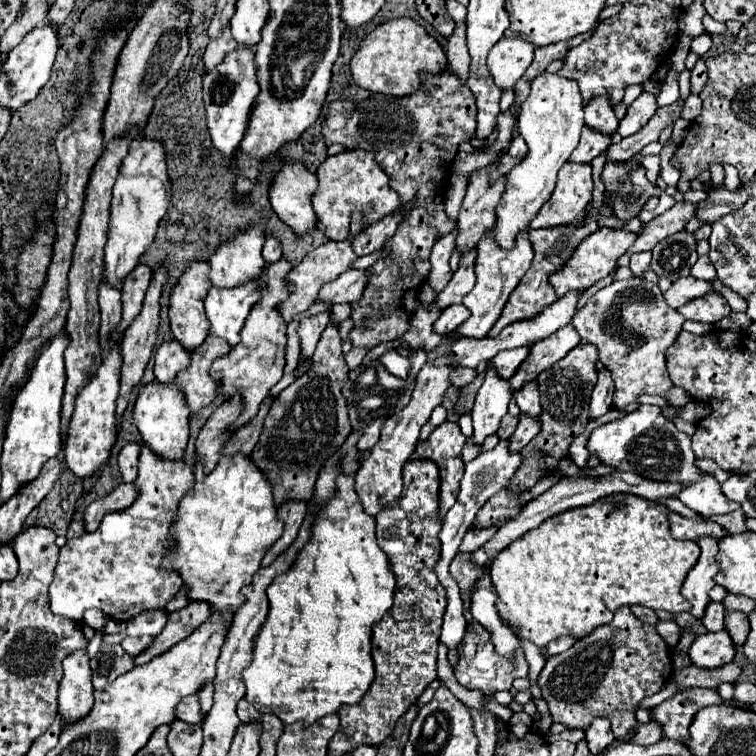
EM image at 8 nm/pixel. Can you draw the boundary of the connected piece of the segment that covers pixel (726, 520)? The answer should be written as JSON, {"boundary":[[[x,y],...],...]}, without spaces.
{"boundary":[[[735,510],[731,514],[725,514],[725,516],[719,516],[719,518],[711,518],[711,520],[715,520],[717,524],[721,524],[729,534],[737,534],[737,532],[749,530],[745,526],[745,514],[743,514],[743,510]]]}

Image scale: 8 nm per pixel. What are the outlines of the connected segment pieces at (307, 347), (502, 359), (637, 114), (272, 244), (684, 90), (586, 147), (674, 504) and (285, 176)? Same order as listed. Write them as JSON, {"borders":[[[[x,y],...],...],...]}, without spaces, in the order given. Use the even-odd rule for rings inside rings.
{"borders":[[[[317,314],[311,318],[301,318],[297,334],[301,340],[301,358],[311,358],[311,354],[315,352],[315,346],[321,338],[321,332],[327,328],[329,324],[329,314]]],[[[521,346],[519,350],[505,350],[491,358],[491,366],[495,366],[499,378],[511,378],[511,374],[515,374],[515,370],[527,358],[527,354],[529,354],[527,346]]],[[[641,92],[641,96],[629,106],[625,118],[619,122],[617,132],[623,138],[637,134],[651,120],[651,116],[655,114],[655,110],[657,110],[655,96],[653,94],[647,94],[647,92]]],[[[273,236],[267,238],[267,240],[265,240],[265,246],[263,246],[263,258],[265,258],[265,262],[267,262],[267,264],[273,264],[273,262],[277,262],[281,256],[283,256],[283,252],[281,252],[279,240],[273,238]]],[[[685,69],[680,75],[678,79],[679,90],[680,90],[680,99],[685,101],[687,97],[690,95],[690,76],[691,71]]],[[[583,130],[581,140],[573,154],[569,156],[569,162],[577,164],[589,164],[593,158],[597,158],[607,146],[611,144],[611,138],[603,138],[603,134],[595,134],[593,130]]],[[[663,498],[663,504],[675,514],[681,514],[685,518],[695,518],[695,514],[691,514],[691,510],[687,510],[687,506],[683,506],[683,502],[679,502],[677,498]]],[[[291,162],[283,166],[269,186],[269,204],[273,212],[295,230],[295,234],[307,234],[311,226],[317,226],[317,218],[311,206],[311,194],[317,188],[317,176],[305,168],[303,162]]]]}

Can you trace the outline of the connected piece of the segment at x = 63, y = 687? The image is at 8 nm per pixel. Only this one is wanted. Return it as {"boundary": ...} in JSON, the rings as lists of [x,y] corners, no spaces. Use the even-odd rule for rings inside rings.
{"boundary":[[[87,648],[75,650],[63,660],[63,680],[59,684],[59,714],[61,722],[83,718],[93,706],[93,684],[89,670]]]}

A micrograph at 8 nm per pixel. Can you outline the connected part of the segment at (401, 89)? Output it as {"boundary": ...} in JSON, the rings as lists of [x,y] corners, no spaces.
{"boundary":[[[397,18],[379,24],[359,42],[359,48],[351,58],[351,76],[361,88],[369,92],[403,96],[403,94],[413,94],[419,88],[421,70],[439,74],[439,70],[445,70],[445,66],[447,66],[447,56],[439,46],[439,42],[433,36],[429,36],[425,28],[415,20]]]}

